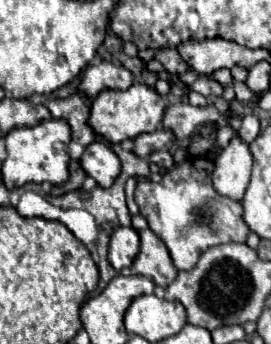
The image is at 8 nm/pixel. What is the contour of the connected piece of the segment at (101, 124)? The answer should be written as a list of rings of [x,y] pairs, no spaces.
[[[132,84],[126,90],[104,90],[100,92],[90,110],[90,126],[96,134],[104,136],[112,144],[118,144],[126,138],[136,138],[144,132],[154,132],[164,116],[166,100],[146,84]]]

